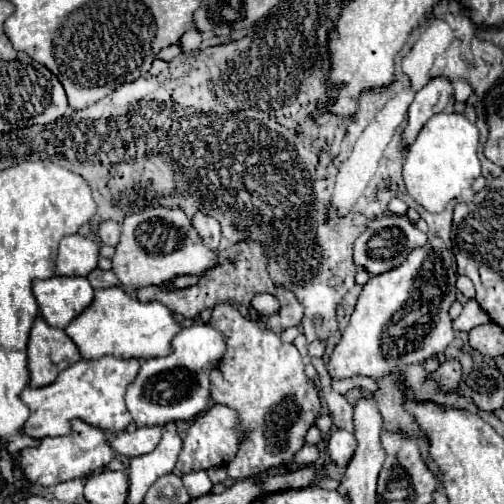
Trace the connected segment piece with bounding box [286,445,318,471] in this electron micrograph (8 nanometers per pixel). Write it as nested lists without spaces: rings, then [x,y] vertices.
[[[304,445],[294,457],[292,457],[292,461],[286,465],[290,471],[294,471],[294,469],[300,469],[300,467],[304,467],[304,465],[310,465],[310,463],[314,463],[318,459],[318,449],[316,449],[316,445]]]

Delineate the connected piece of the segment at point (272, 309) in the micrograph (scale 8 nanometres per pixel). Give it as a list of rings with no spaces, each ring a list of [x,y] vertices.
[[[268,293],[256,295],[256,299],[252,300],[251,305],[260,315],[274,315],[278,311],[278,301]]]

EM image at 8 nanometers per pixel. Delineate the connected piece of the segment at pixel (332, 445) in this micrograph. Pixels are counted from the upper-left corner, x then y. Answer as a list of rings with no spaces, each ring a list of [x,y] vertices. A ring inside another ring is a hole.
[[[336,429],[330,439],[328,439],[328,455],[330,459],[340,465],[340,467],[346,467],[350,457],[354,455],[354,449],[356,449],[356,439],[352,433],[348,431],[342,431],[342,429]]]

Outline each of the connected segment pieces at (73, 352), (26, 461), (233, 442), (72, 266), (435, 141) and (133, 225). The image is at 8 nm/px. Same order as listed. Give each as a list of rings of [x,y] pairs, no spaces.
[[[38,315],[28,341],[30,387],[46,387],[54,383],[62,369],[78,363],[80,359],[82,355],[66,331],[50,327]]]
[[[74,419],[72,429],[74,431],[64,437],[44,437],[40,447],[28,447],[18,455],[16,465],[20,467],[26,481],[40,485],[56,485],[62,481],[70,481],[74,477],[84,479],[90,473],[104,469],[112,459],[116,459],[116,453],[108,443],[106,431],[90,423],[84,423],[82,419]]]
[[[212,405],[204,415],[196,417],[194,423],[190,425],[174,473],[184,475],[194,469],[198,471],[208,467],[224,467],[230,459],[234,459],[234,453],[238,451],[240,445],[242,445],[242,433],[238,431],[238,411],[226,405]]]
[[[68,235],[60,241],[56,273],[58,275],[88,275],[98,267],[98,243],[90,237]]]
[[[438,113],[418,133],[414,145],[408,147],[404,161],[404,183],[416,203],[430,213],[440,213],[452,199],[462,197],[480,177],[478,159],[480,131],[476,123],[460,113]]]
[[[150,207],[140,213],[126,215],[122,221],[122,235],[112,259],[112,271],[120,279],[122,287],[130,293],[138,287],[162,285],[178,275],[202,277],[206,271],[218,267],[220,249],[204,245],[194,225],[182,211],[182,207]]]

